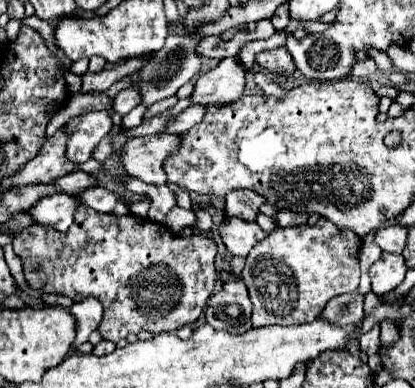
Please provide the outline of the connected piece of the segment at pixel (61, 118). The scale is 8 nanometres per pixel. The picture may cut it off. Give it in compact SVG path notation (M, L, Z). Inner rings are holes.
M136 74L126 76L119 80L119 82L115 82L105 94L99 94L99 92L81 92L81 94L71 96L69 102L61 108L61 112L51 118L51 122L47 126L47 138L51 138L73 116L79 116L79 114L85 114L85 112L93 112L93 110L107 110L109 114L113 114L111 104L113 104L113 98L117 96L117 92L130 87L137 79Z

